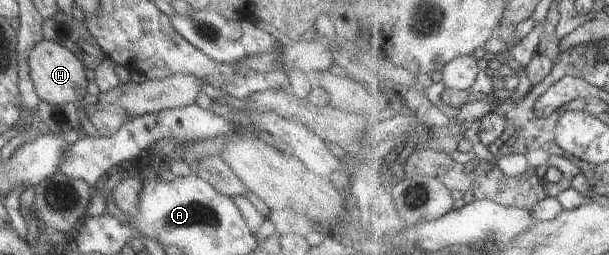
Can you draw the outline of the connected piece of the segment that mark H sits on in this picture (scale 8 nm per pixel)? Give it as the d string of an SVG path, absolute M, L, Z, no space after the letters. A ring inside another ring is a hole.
M42 39L37 42L28 53L27 63L29 77L33 82L33 89L40 101L53 105L64 103L78 103L86 94L87 80L84 77L83 64L66 47L59 43Z

